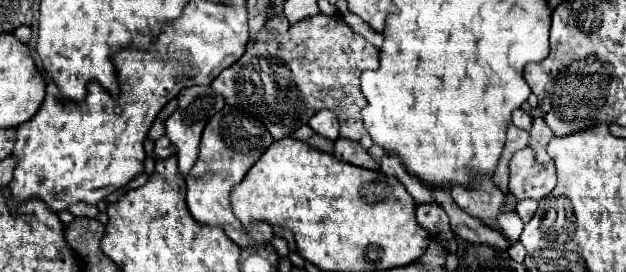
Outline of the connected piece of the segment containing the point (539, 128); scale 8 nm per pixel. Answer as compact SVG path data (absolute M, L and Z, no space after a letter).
M533 118L533 128L529 130L529 134L531 134L529 146L535 150L537 162L541 162L541 164L553 162L553 158L547 154L547 144L549 144L549 140L553 138L553 132L551 132L549 126L545 124L545 120L543 120L543 118Z

